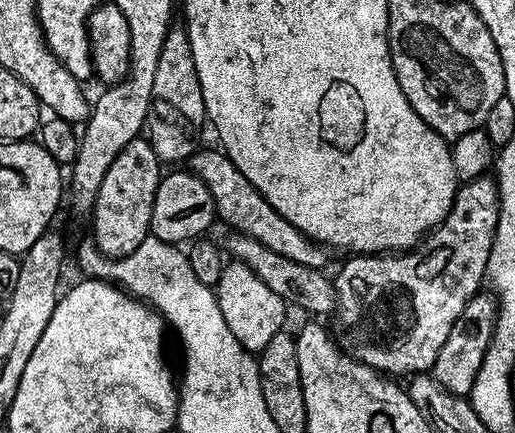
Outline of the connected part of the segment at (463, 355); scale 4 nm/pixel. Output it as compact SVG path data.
M486 291L475 293L464 307L464 311L460 311L460 319L452 323L452 331L448 331L448 339L444 339L444 347L440 347L440 355L436 355L432 370L434 380L447 392L469 398L470 389L476 383L476 375L480 371L480 363L484 363L484 355L490 346L497 318L498 307L495 298Z

